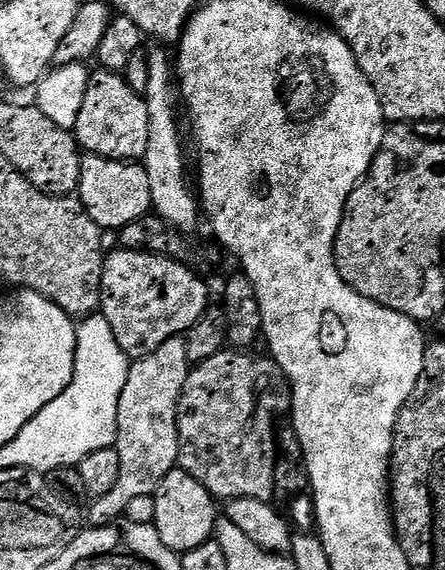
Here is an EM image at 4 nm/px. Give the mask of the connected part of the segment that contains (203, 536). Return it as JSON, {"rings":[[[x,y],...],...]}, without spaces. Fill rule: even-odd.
{"rings":[[[172,470],[158,481],[153,492],[154,500],[153,523],[157,534],[161,534],[161,542],[165,542],[165,546],[182,554],[212,539],[217,519],[217,513],[215,513],[217,500],[209,490],[205,490],[205,486],[201,486],[201,482],[197,482],[197,478],[182,470]]]}

